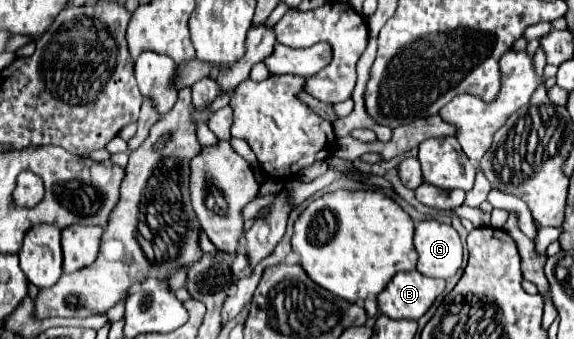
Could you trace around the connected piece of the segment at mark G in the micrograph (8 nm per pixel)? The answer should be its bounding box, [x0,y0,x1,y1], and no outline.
[415,220,463,278]

